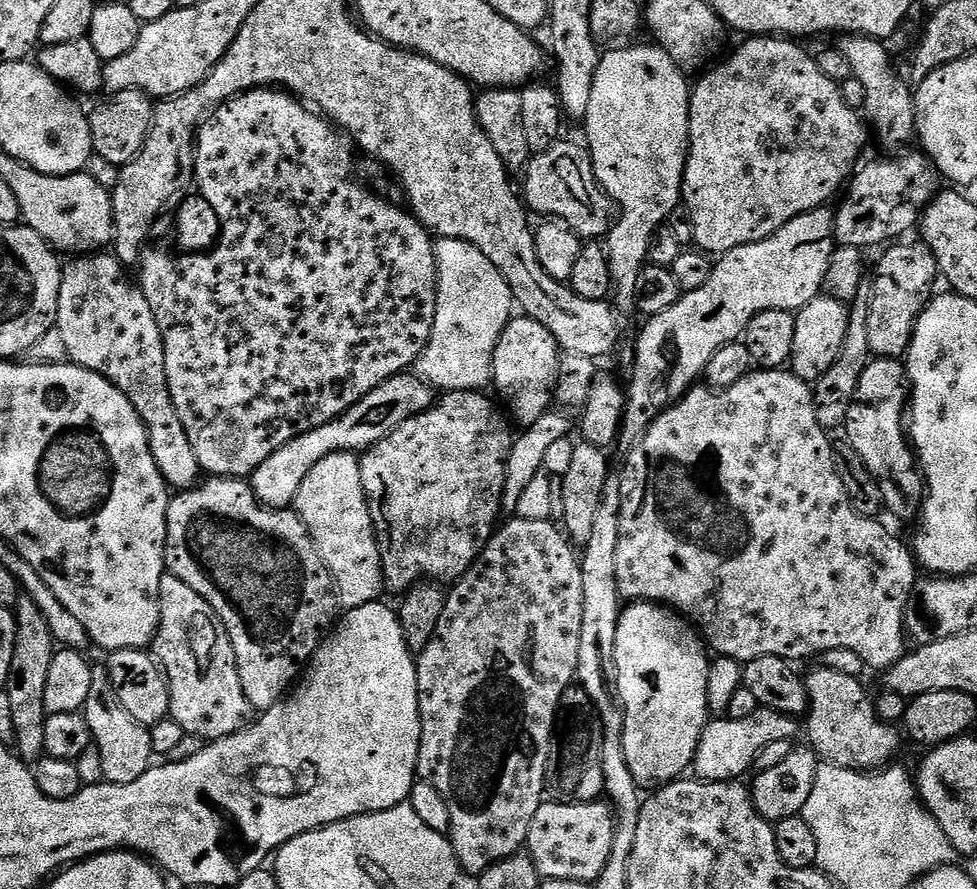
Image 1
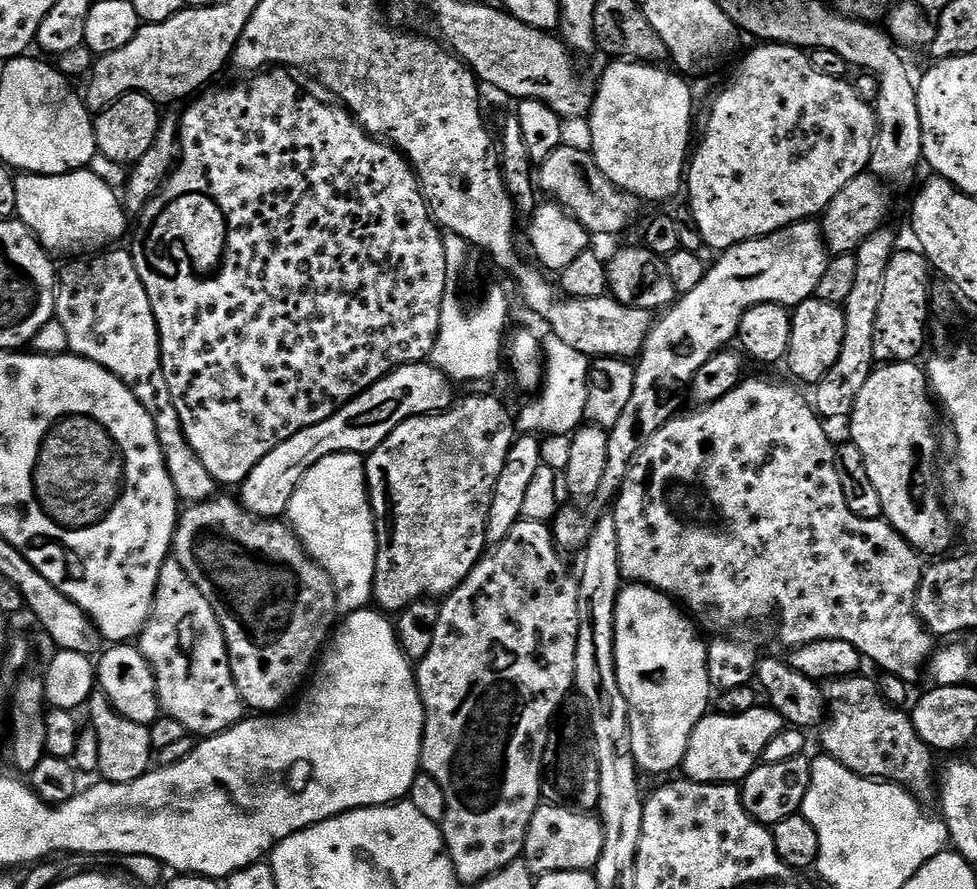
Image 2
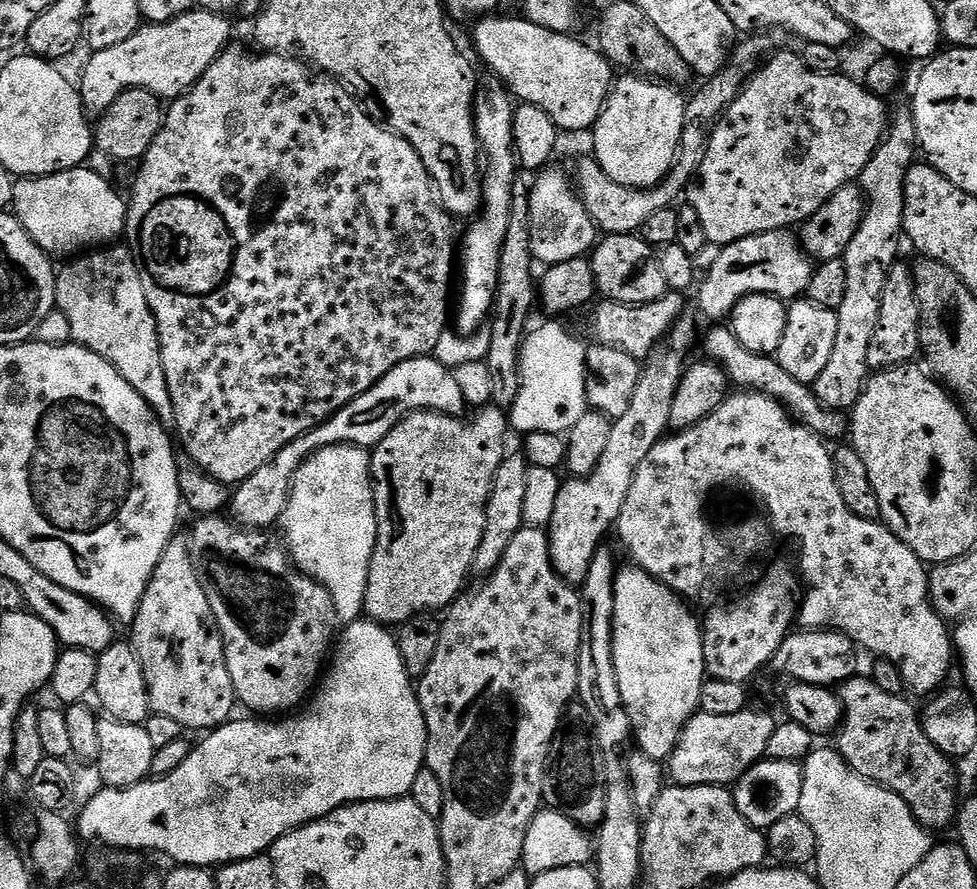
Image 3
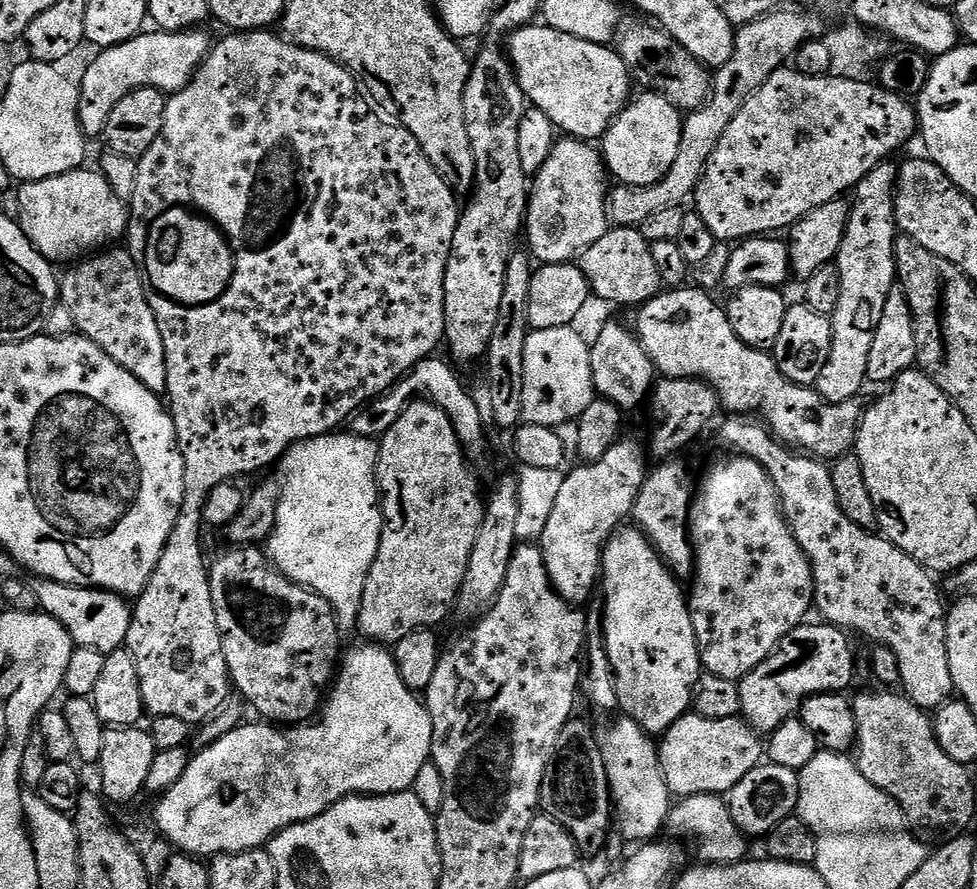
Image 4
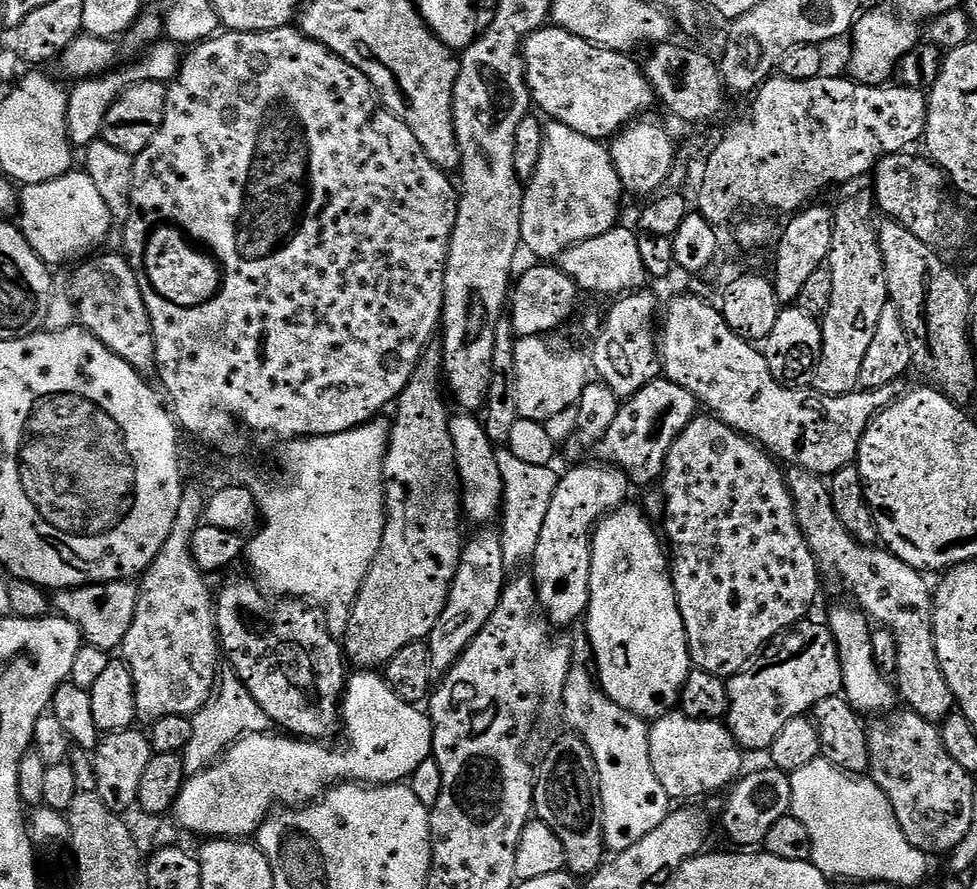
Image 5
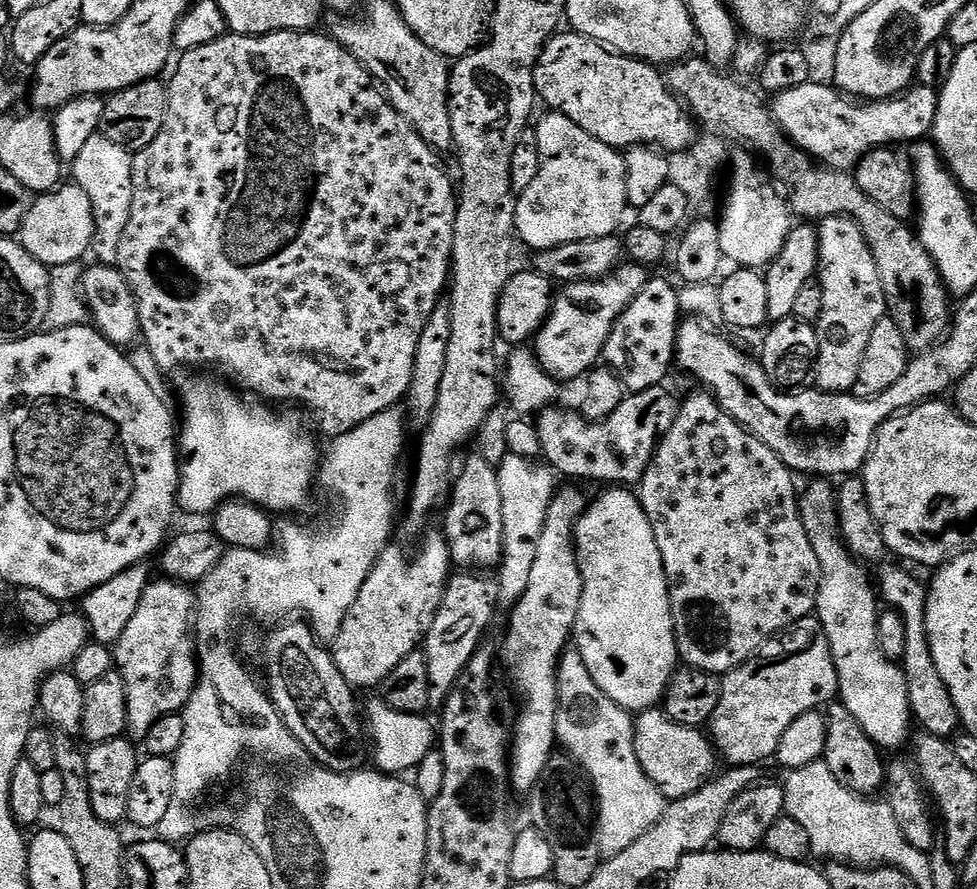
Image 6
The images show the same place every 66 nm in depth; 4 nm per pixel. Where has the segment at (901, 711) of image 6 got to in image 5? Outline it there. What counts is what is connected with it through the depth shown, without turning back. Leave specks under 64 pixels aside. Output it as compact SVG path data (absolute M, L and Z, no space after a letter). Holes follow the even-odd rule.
M855 606L836 608L826 617L826 623L838 650L838 658L842 666L844 691L842 695L852 703L852 707L861 714L888 714L897 707L898 692L893 681L878 670L878 662L874 662L874 646L872 645L873 625L867 616Z

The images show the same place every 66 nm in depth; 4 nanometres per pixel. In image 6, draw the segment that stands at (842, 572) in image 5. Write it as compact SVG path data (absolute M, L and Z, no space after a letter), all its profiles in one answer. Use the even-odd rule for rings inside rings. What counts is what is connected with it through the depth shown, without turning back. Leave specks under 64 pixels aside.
M888 568L881 574L880 584L878 580L878 596L887 607L899 612L906 626L906 654L902 667L904 677L908 680L913 721L919 727L921 724L924 727L921 729L929 736L951 737L961 727L960 715L950 698L950 690L946 690L946 682L942 682L942 674L938 674L938 666L934 666L934 656L930 654L930 642L926 634L926 614L924 613L928 601L928 588L920 585L906 569Z

